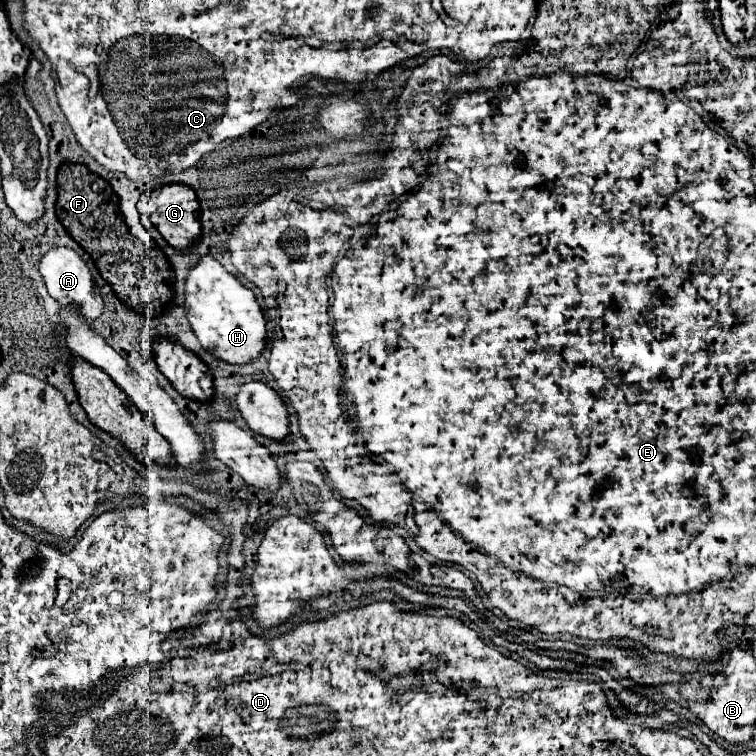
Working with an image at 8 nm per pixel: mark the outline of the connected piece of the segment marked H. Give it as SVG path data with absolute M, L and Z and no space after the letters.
M202 255L184 281L184 309L192 331L206 351L228 363L248 363L266 343L266 321L250 289L228 273L212 255Z

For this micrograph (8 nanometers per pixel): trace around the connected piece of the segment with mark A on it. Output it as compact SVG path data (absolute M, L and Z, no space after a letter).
M52 247L42 259L40 259L40 275L48 287L48 293L60 303L78 303L82 315L88 321L94 321L100 313L102 313L102 297L98 287L92 281L92 275L84 263L84 259L74 253L74 249L70 247Z

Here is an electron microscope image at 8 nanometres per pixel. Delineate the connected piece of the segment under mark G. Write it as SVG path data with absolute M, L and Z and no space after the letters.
M170 183L154 189L152 193L144 193L138 201L140 215L148 215L150 221L156 225L156 229L162 233L162 237L168 241L168 245L176 249L184 249L192 245L200 237L200 203L196 199L194 189L182 183Z

